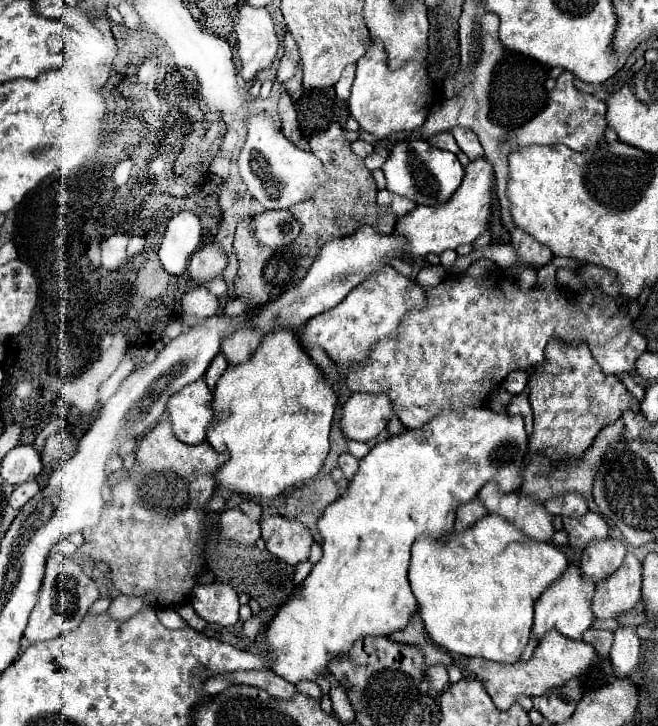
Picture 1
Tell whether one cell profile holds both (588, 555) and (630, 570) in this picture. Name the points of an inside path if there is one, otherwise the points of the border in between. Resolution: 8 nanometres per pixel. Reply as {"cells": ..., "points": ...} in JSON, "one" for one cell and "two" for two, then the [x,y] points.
{"cells":"two","points":[[595,585],[611,576],[620,568],[627,551]]}

